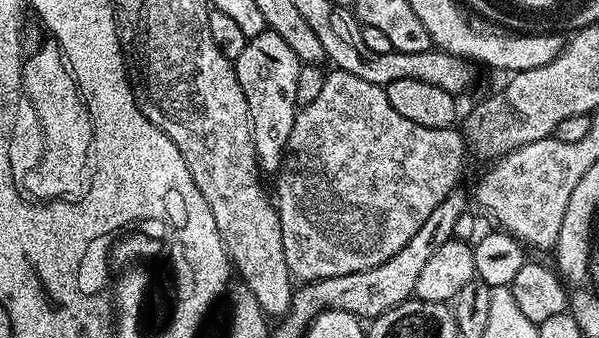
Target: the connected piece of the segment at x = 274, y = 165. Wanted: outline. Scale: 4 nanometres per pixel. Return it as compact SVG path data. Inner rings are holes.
M265 30L246 42L246 50L238 54L234 63L238 86L242 86L242 94L246 94L254 150L260 159L260 167L265 173L275 174L279 172L280 163L284 160L284 148L288 145L290 130L294 130L294 118L298 111L296 88L300 60L294 50L290 50L290 46L278 38L278 34Z

